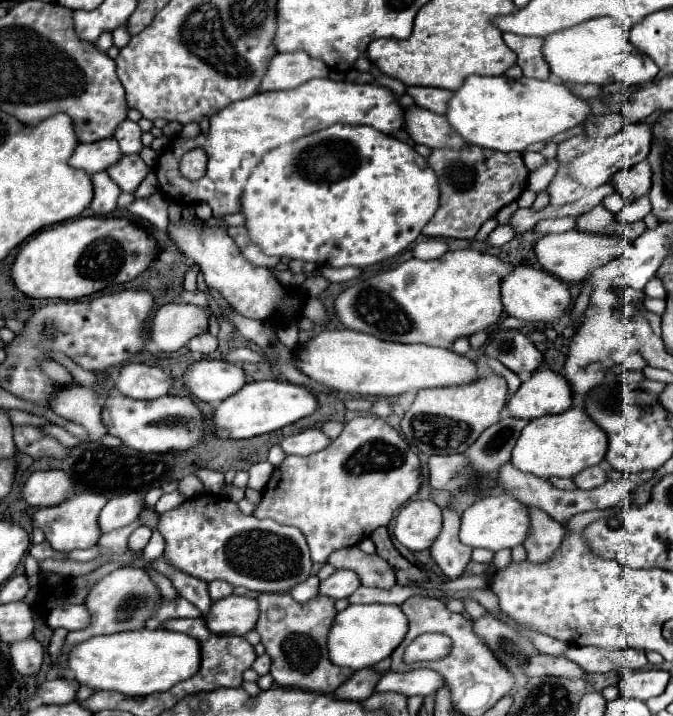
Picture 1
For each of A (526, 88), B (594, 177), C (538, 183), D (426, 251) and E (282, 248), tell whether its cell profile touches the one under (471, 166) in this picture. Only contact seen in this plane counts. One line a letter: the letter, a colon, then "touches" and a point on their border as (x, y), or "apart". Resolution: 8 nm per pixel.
A: touches (492, 149)
B: apart
C: touches (527, 179)
D: touches (437, 237)
E: touches (439, 192)

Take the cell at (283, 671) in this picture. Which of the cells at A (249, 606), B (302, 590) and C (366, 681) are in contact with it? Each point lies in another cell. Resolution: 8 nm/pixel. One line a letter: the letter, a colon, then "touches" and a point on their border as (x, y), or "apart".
A: touches (259, 613)
B: touches (301, 602)
C: touches (343, 682)

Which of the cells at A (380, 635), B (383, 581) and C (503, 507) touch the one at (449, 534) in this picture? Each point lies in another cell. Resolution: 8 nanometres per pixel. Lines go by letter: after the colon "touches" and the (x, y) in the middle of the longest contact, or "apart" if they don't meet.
A: apart
B: apart
C: touches (459, 532)

